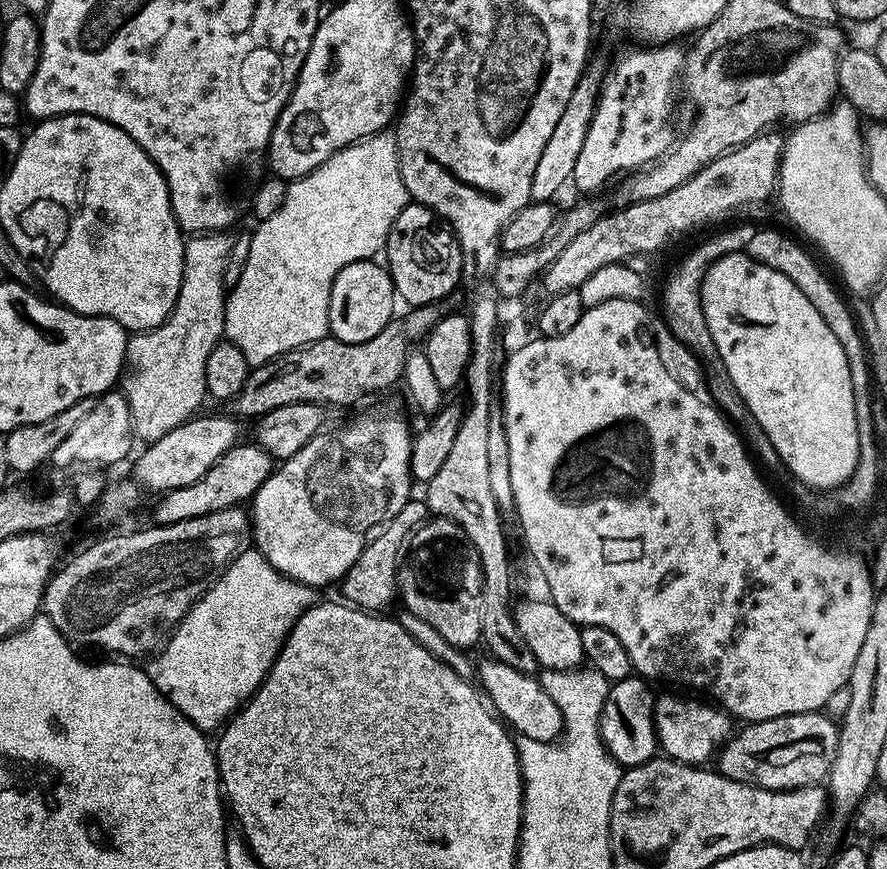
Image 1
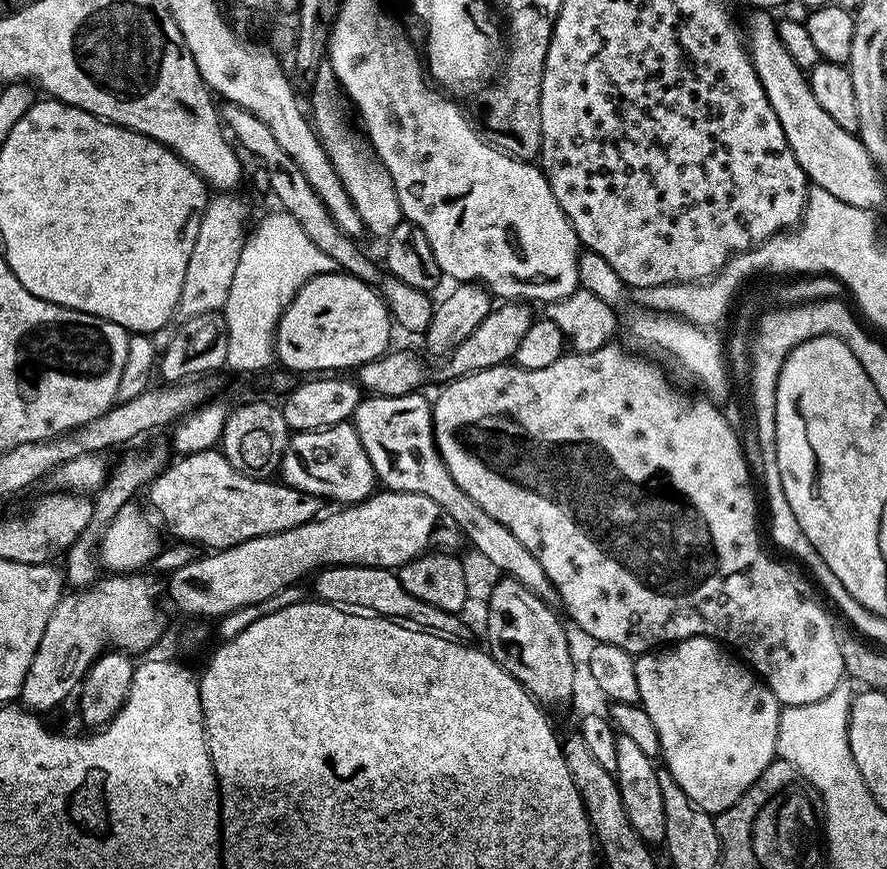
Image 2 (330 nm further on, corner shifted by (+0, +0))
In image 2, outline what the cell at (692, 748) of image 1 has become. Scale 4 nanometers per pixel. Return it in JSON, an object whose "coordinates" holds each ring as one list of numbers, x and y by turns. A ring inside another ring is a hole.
{"coordinates":[[695,636,694,638,678,640,675,644,661,647,659,651,653,650,637,655,635,662,638,694,640,695,638,703,640,707,646,710,646,714,650,714,650,722,654,722,654,730,658,730,659,759,664,760,663,767,672,775,674,782,678,782,678,786,682,786,682,790,686,790,686,798,690,798,690,802,694,802,703,812,715,814,734,806,734,802,738,802,738,798,742,798,742,794,746,794,746,790,755,782,758,774,762,774,762,770,766,770,766,766,770,766,770,762,777,759,778,756,776,743,778,742,778,718,782,706,774,698,768,685,719,640,711,640,708,636]]}

